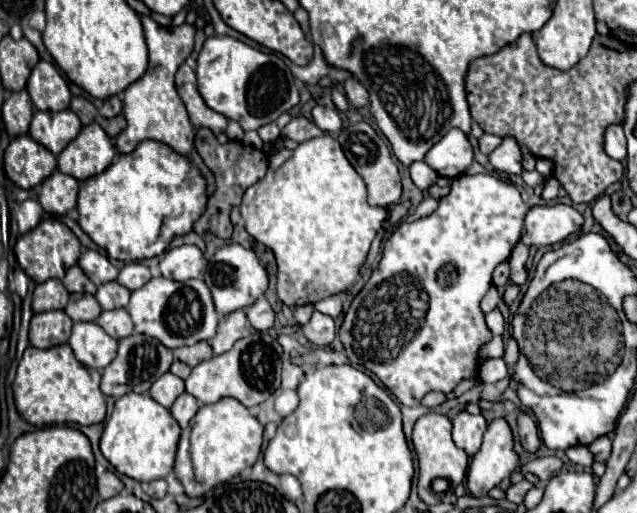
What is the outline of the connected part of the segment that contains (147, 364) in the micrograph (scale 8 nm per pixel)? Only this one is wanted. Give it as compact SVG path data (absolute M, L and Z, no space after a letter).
M134 332L132 336L122 338L118 342L118 356L102 370L102 392L106 394L110 386L124 384L124 386L128 386L130 392L144 394L144 392L148 392L152 382L156 382L156 378L160 378L162 374L166 374L170 370L172 362L174 362L172 350L168 350L160 342L156 342L156 338L148 338L144 334Z

